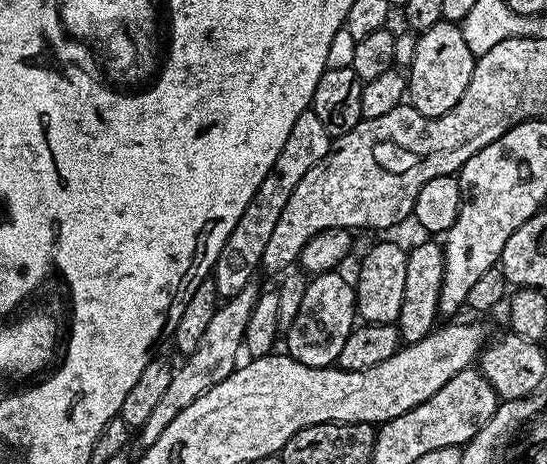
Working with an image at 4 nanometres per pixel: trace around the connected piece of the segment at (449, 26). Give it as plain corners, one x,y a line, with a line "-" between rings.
438,21
431,29
423,29
418,33
416,56
408,70
408,101
420,115
425,117
442,117
464,95
464,87
468,87
468,79
472,79
475,55
468,51
468,43
464,43
461,24
453,21

